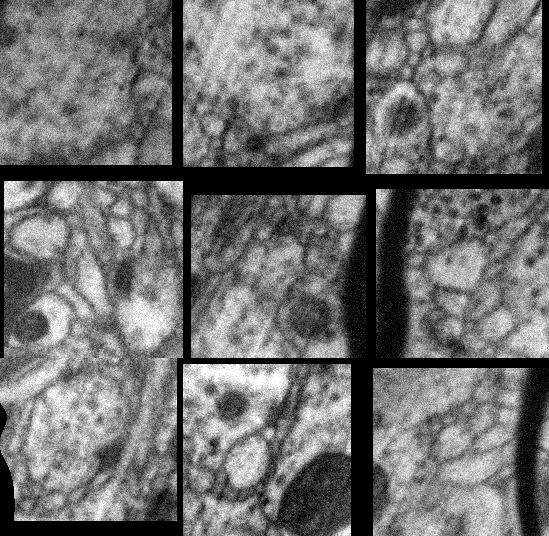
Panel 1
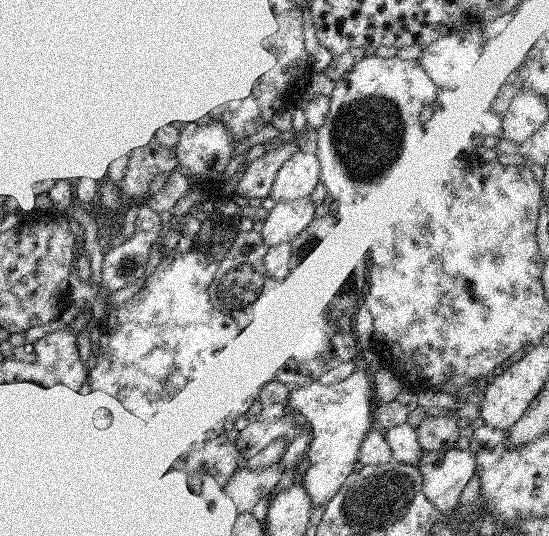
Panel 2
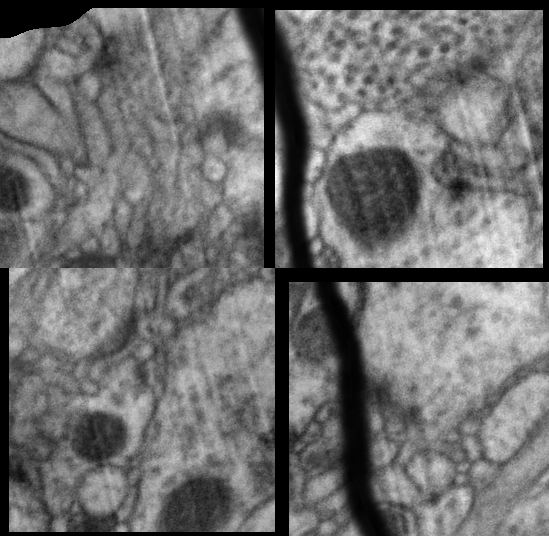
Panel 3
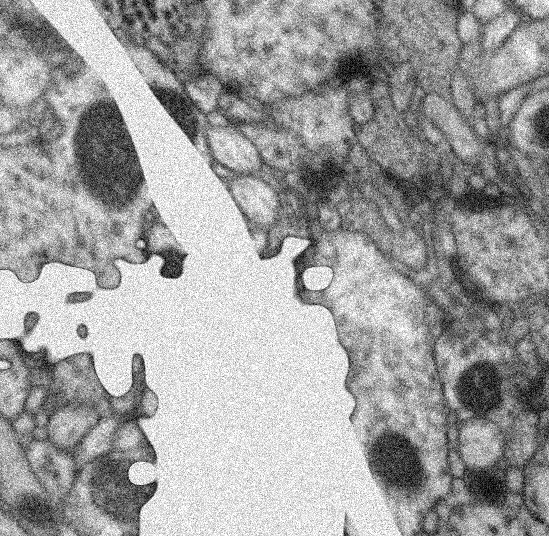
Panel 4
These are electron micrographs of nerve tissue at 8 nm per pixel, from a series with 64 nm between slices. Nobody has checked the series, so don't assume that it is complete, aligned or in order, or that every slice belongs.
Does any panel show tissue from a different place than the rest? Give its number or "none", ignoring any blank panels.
none

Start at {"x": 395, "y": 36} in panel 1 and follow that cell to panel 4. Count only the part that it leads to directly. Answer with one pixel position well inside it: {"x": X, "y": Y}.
{"x": 68, "y": 424}

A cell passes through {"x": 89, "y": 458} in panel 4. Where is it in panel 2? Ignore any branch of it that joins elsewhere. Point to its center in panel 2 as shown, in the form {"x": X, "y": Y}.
{"x": 405, "y": 449}

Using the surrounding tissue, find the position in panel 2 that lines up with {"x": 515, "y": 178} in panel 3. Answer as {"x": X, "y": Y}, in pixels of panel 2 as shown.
{"x": 523, "y": 150}

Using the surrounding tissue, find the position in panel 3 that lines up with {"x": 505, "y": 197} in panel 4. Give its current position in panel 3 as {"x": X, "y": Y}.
{"x": 59, "y": 259}

